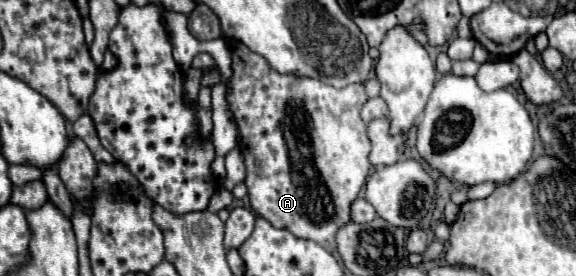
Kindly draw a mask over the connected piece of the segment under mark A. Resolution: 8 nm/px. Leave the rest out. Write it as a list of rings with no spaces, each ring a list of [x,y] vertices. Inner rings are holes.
[[[236,42],[232,52],[232,76],[228,78],[228,106],[240,132],[240,150],[246,162],[246,188],[252,208],[274,228],[286,228],[298,238],[308,238],[324,250],[336,250],[334,234],[350,222],[350,204],[366,184],[370,162],[370,142],[360,108],[368,100],[364,84],[334,88],[318,78],[280,74],[260,54]]]

